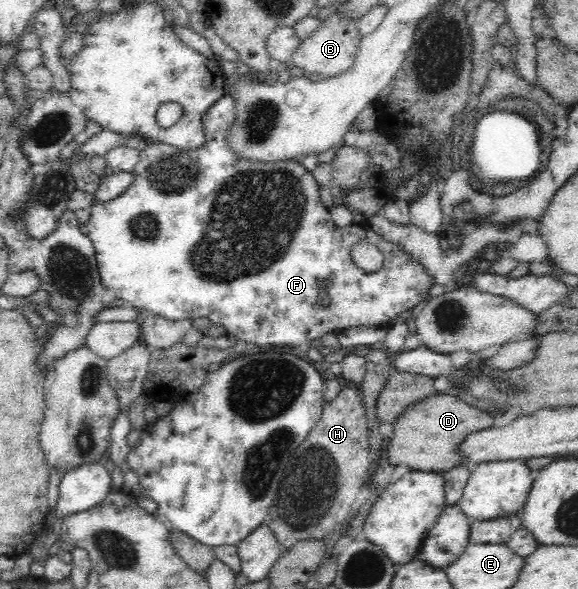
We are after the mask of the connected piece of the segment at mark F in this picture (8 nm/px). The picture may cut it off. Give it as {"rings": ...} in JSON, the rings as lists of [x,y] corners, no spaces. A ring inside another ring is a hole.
{"rings":[[[227,91],[223,97],[220,97],[219,100],[215,102],[211,106],[211,108],[207,108],[207,112],[203,114],[203,126],[205,131],[205,142],[201,148],[196,148],[195,150],[175,150],[170,145],[165,143],[155,143],[151,142],[140,151],[139,160],[137,164],[133,167],[133,182],[131,186],[127,188],[123,194],[119,195],[117,198],[111,199],[110,201],[99,202],[94,201],[91,207],[91,213],[89,216],[89,220],[85,224],[79,225],[79,229],[81,229],[82,233],[84,234],[87,239],[94,245],[94,249],[96,252],[96,261],[98,264],[98,271],[100,274],[101,282],[105,288],[109,288],[109,290],[113,290],[115,292],[116,298],[119,300],[124,300],[126,305],[130,305],[135,307],[136,309],[144,310],[147,314],[155,314],[159,315],[167,320],[178,321],[181,319],[191,319],[192,321],[195,318],[209,318],[211,322],[217,323],[223,327],[225,327],[225,332],[227,334],[233,334],[233,336],[239,341],[245,341],[249,344],[257,344],[257,346],[265,346],[265,345],[273,345],[273,346],[281,346],[284,350],[293,350],[295,352],[299,352],[306,346],[309,346],[309,343],[315,338],[322,337],[327,332],[341,332],[347,328],[353,328],[353,326],[385,326],[388,327],[389,325],[393,324],[395,321],[398,320],[399,314],[401,312],[405,312],[405,310],[411,310],[419,304],[419,302],[423,302],[423,300],[428,298],[429,288],[431,286],[435,286],[435,277],[431,277],[429,273],[427,273],[427,269],[423,267],[423,264],[419,263],[417,259],[413,257],[409,257],[407,253],[405,253],[397,244],[393,244],[388,240],[385,240],[383,237],[380,237],[378,233],[376,233],[371,227],[367,226],[367,224],[359,224],[353,223],[349,226],[339,227],[333,223],[333,219],[330,215],[330,209],[325,207],[321,202],[321,198],[319,197],[319,183],[316,181],[316,178],[312,175],[311,172],[307,171],[305,167],[299,162],[295,160],[285,160],[285,162],[269,162],[269,163],[259,163],[259,162],[251,162],[251,160],[243,160],[239,158],[229,147],[226,143],[226,134],[228,128],[231,126],[231,123],[234,121],[234,107],[235,101],[233,101],[233,97],[231,97],[231,93]],[[367,239],[370,244],[377,246],[381,253],[383,253],[384,260],[383,266],[376,273],[367,273],[364,270],[361,270],[358,266],[355,266],[355,263],[352,261],[351,258],[351,248],[357,244],[357,242],[361,242],[360,240]],[[321,288],[325,288],[326,293],[329,294],[330,303],[328,306],[321,306],[318,301],[319,298],[319,290]]]}

